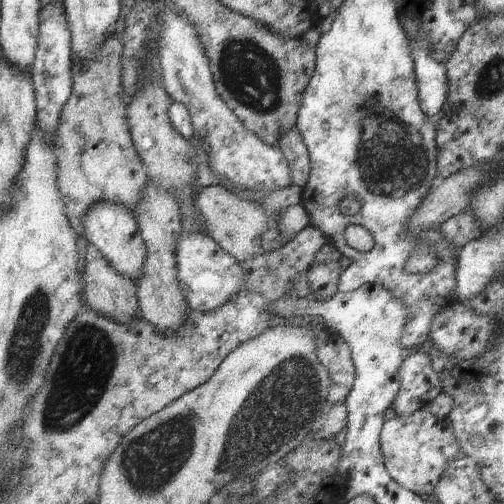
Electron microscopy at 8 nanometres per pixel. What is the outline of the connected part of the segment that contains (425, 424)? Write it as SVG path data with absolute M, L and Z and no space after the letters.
M425 408L411 415L384 421L378 440L387 475L398 486L418 496L431 496L447 462L462 454L459 444L455 442L448 418L432 416Z

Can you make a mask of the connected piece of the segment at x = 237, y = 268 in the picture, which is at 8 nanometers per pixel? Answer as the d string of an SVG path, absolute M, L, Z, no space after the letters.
M183 230L179 244L177 244L175 260L177 260L179 270L179 282L181 282L182 290L186 294L190 310L215 311L226 304L231 296L242 291L246 285L241 264L207 235Z

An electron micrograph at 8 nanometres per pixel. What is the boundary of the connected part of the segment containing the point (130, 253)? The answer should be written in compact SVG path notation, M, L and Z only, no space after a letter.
M101 200L91 206L89 214L83 222L83 236L86 240L97 246L103 256L107 258L123 274L131 276L131 280L137 281L143 273L143 266L147 263L147 246L142 238L142 230L139 229L135 214L125 206Z

